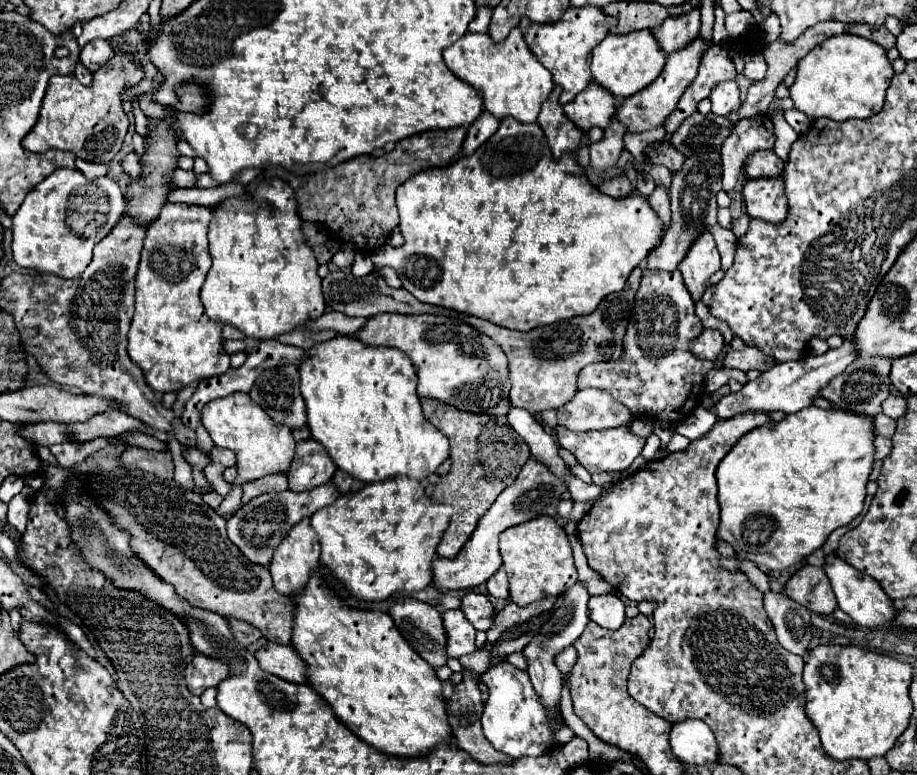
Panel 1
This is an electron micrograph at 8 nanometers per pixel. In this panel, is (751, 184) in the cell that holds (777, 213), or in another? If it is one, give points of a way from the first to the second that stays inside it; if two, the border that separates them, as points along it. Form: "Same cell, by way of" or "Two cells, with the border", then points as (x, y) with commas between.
Same cell, by way of (756, 197)

